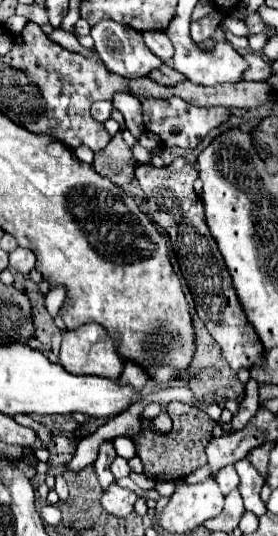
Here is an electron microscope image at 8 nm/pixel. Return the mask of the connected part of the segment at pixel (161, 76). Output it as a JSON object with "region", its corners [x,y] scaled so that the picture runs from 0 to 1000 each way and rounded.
{"region":[[[583,121],[576,129],[554,129],[532,144],[540,144],[540,147],[554,147],[561,155],[583,155],[583,159],[626,159],[626,155],[662,151],[655,136],[626,132],[626,129],[619,129],[619,125],[604,125],[604,121]]]}

